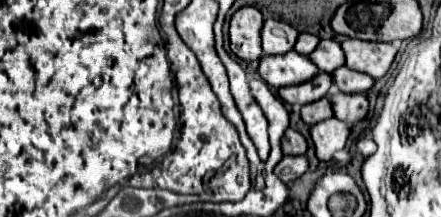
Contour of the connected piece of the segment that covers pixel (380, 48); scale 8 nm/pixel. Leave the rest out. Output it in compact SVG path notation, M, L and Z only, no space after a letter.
M346 38L342 42L342 50L346 54L346 66L374 78L382 78L392 66L398 48L388 42L364 42Z

